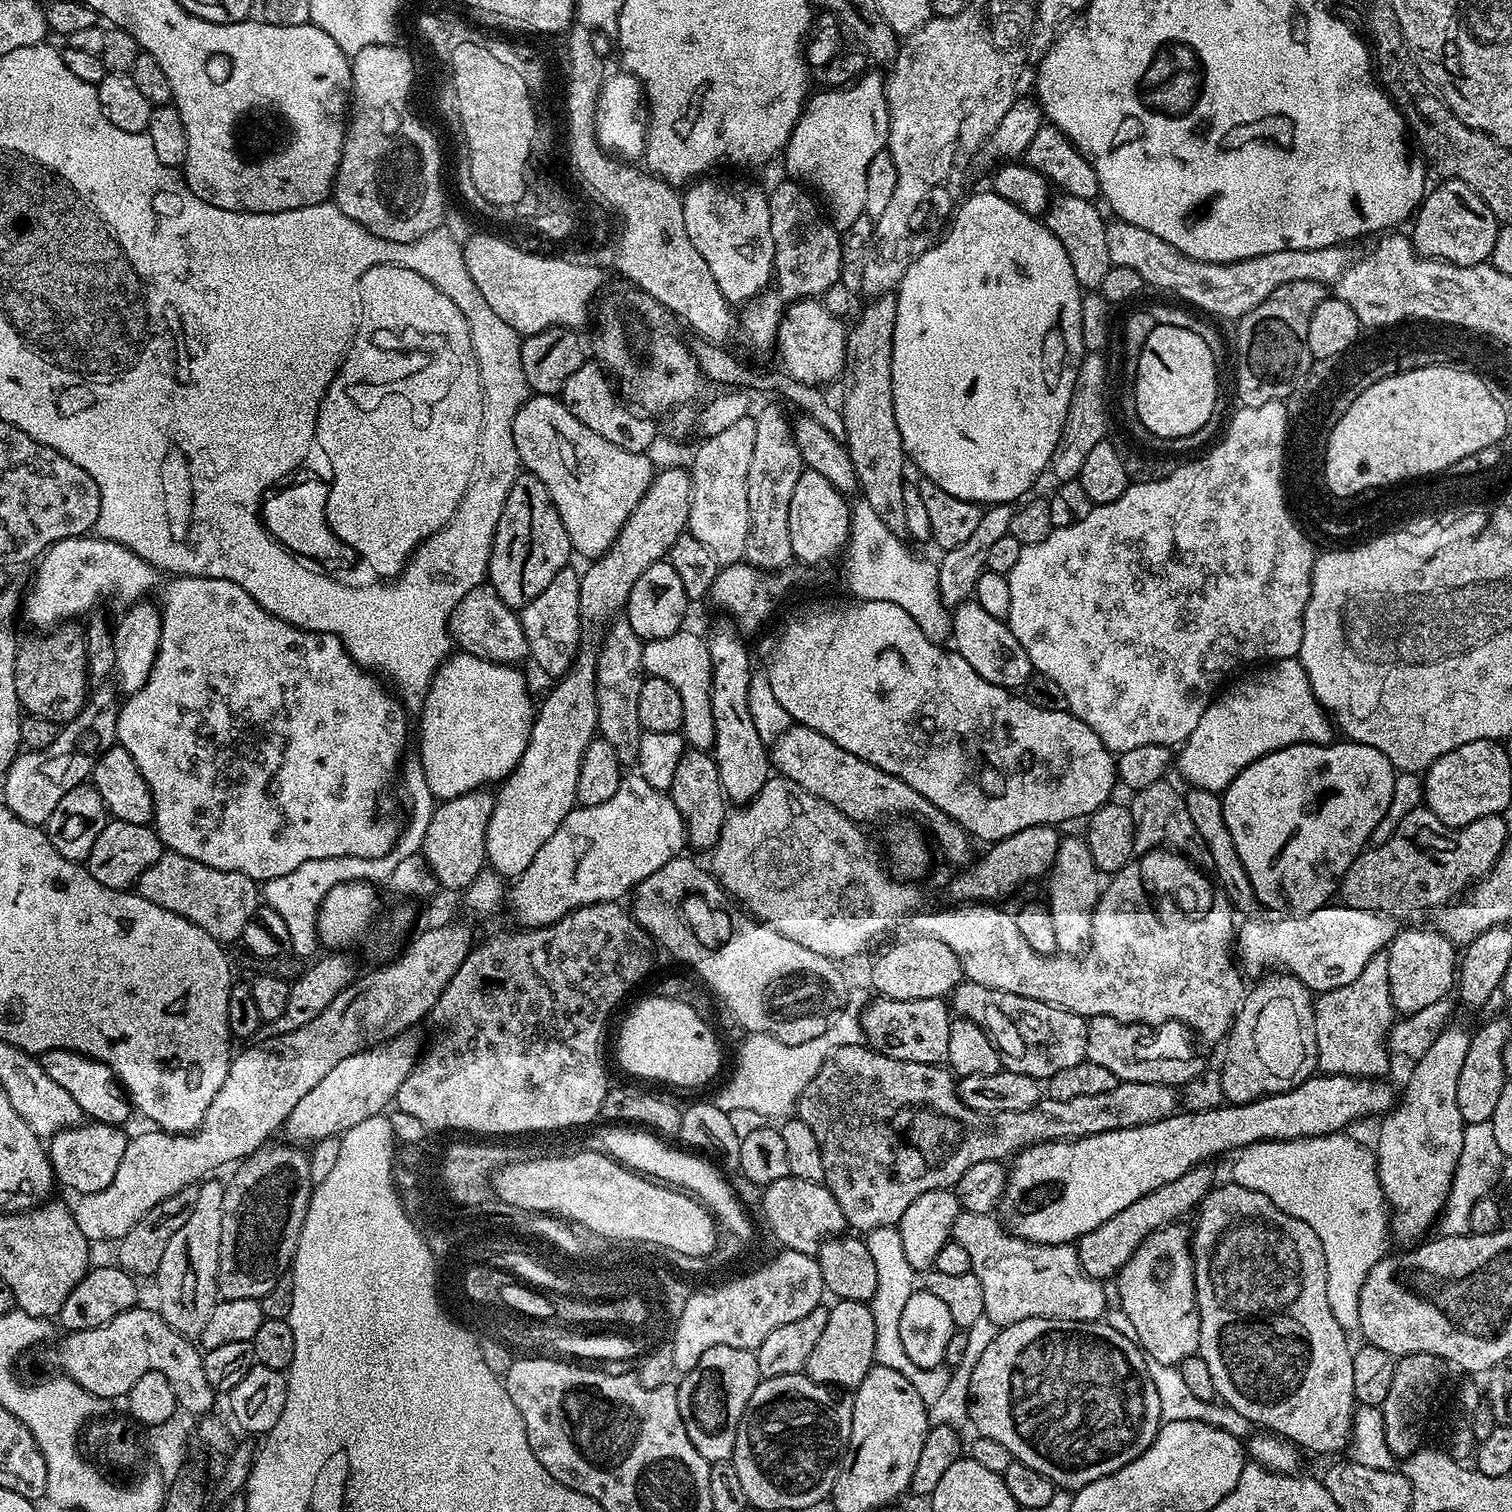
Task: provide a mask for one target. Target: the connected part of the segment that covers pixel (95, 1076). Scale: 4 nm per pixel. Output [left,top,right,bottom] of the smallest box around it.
[38,1048,134,1125]

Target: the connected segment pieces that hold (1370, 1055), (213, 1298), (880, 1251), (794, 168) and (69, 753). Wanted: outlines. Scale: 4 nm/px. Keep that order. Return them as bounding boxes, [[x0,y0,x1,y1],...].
[[1314,951,1394,1077],[154,1178,225,1338],[866,1227,952,1406],[782,72,888,232],[2,682,122,826]]

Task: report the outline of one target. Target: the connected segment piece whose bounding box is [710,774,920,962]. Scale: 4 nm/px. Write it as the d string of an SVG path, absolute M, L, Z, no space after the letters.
M772 774L769 775L766 786L762 786L762 790L749 804L733 807L729 811L728 817L724 819L722 832L718 834L718 842L710 850L710 856L712 856L710 871L719 880L725 893L732 898L737 896L745 904L743 907L755 919L778 930L778 934L782 934L794 942L799 942L801 946L806 946L806 950L814 950L814 954L822 954L831 960L845 962L844 960L850 959L851 956L866 951L875 942L876 936L886 935L911 908L916 908L920 904L920 892L916 889L917 885L905 882L900 878L893 878L890 872L890 877L888 877L887 870L880 865L879 854L872 849L867 834L860 828L863 827L857 821L846 818L846 814L842 814L842 810L830 806L830 802L822 802L822 798L814 798L814 794L810 794L810 790L802 790L802 786L798 786L798 782L790 782L790 778Z

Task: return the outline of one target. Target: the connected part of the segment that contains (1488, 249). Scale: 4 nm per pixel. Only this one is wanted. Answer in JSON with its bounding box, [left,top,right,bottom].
[1410,178,1501,266]

